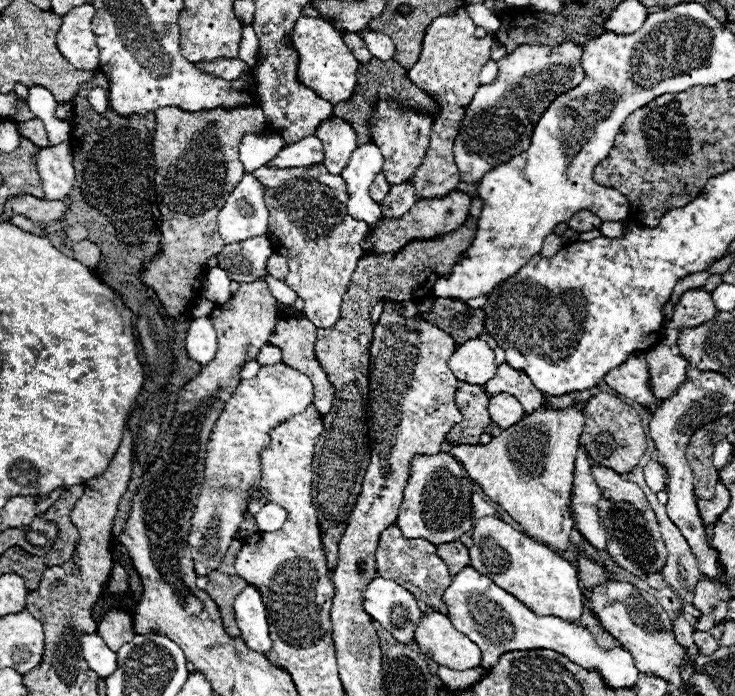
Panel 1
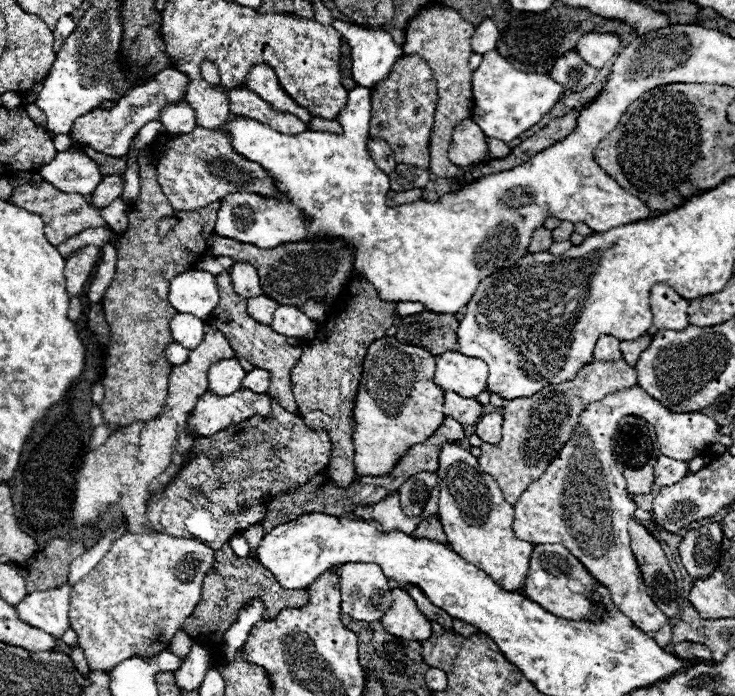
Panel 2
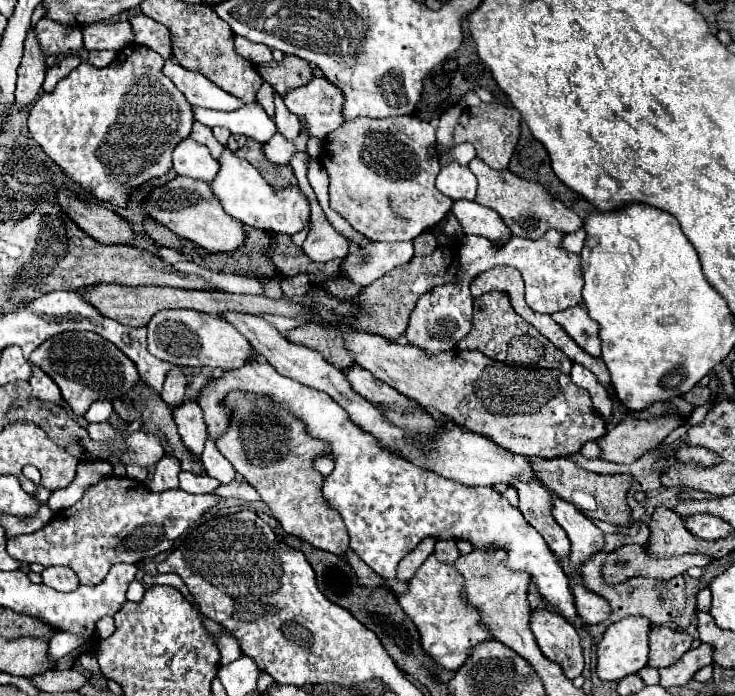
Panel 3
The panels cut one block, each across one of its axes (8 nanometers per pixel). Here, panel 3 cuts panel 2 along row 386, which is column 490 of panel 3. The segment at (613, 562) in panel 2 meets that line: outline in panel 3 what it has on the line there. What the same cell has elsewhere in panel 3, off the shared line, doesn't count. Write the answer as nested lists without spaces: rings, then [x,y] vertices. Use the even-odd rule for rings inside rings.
[[[430,554],[422,566],[416,570],[414,578],[408,582],[406,594],[398,596],[398,604],[414,620],[422,648],[428,656],[432,656],[446,670],[458,670],[470,652],[484,640],[492,640],[490,630],[480,622],[478,610],[474,610],[464,594],[464,580],[454,568],[454,564],[446,564]]]

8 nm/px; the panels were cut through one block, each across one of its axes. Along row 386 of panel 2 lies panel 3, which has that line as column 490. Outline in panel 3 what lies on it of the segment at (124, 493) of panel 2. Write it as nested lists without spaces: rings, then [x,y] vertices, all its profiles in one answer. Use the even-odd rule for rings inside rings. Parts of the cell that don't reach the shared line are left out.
[[[474,158],[468,164],[468,168],[478,178],[476,202],[496,210],[500,214],[500,218],[504,218],[504,224],[508,224],[508,228],[512,230],[514,236],[536,240],[536,238],[540,238],[550,228],[556,228],[556,230],[560,230],[564,234],[570,234],[570,232],[576,232],[584,224],[582,218],[574,210],[566,208],[560,200],[556,200],[550,194],[548,186],[544,186],[540,182],[524,180],[524,178],[516,176],[510,170],[492,170],[480,158]]]

